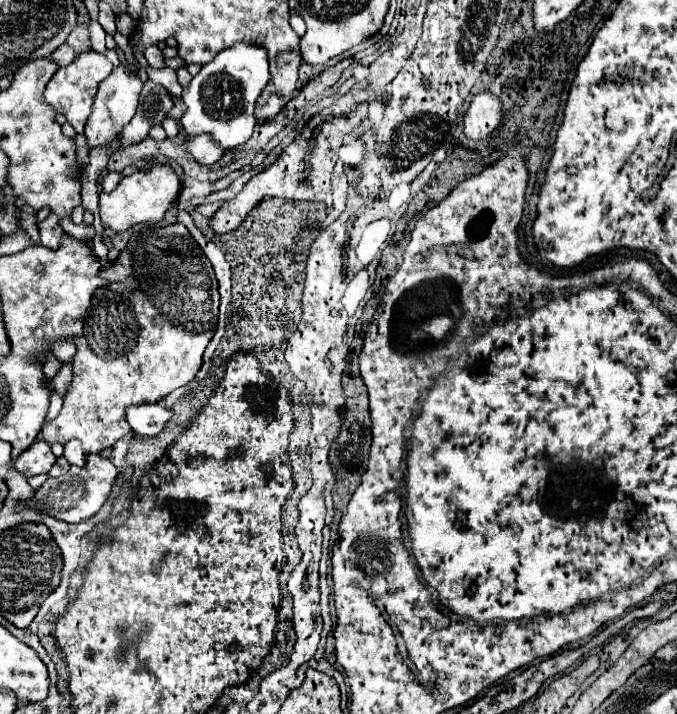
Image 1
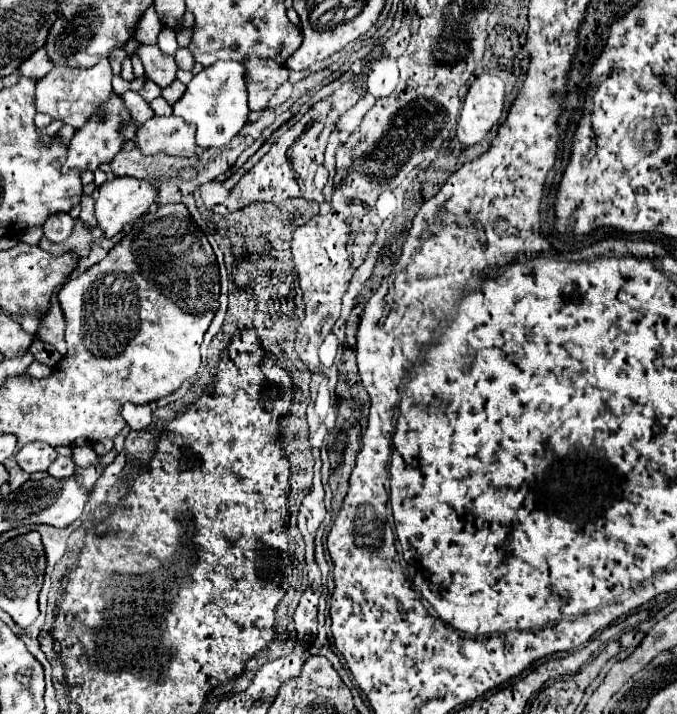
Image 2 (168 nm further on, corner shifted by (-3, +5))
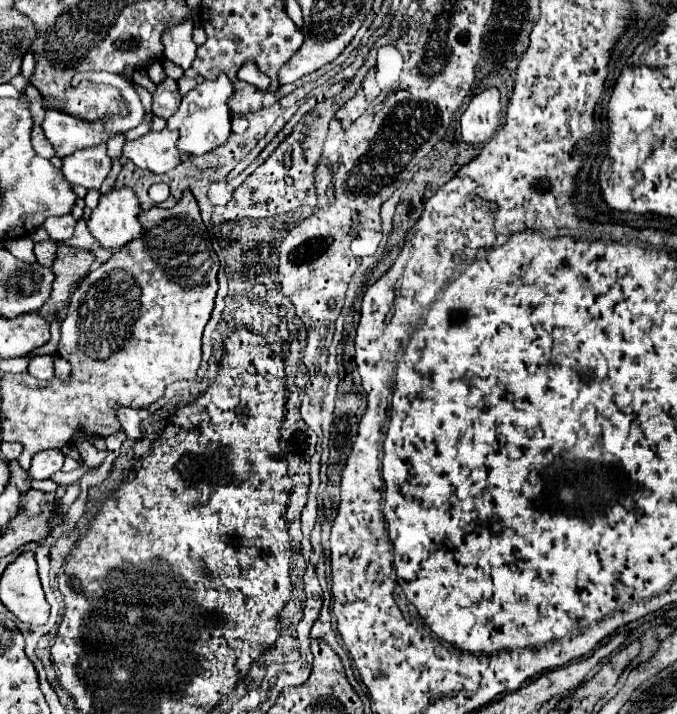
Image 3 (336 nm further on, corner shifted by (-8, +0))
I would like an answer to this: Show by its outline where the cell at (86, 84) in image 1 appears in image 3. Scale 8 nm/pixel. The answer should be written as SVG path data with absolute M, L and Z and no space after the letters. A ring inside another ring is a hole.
M92 72L92 76L94 76L94 82L104 82L108 86L116 86L120 90L120 94L124 94L124 102L128 102L128 118L104 118L104 122L80 122L80 118L72 118L68 112L46 110L42 130L44 130L46 138L52 142L52 146L56 148L56 154L60 158L70 156L72 152L76 152L80 148L88 148L88 146L96 146L100 142L106 142L110 136L114 136L118 132L128 132L130 128L136 128L146 114L138 94L132 88L132 82L128 82L124 76L112 74L112 72Z

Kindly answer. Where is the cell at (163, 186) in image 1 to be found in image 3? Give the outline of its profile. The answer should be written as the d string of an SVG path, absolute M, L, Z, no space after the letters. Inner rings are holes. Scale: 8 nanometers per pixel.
M114 188L100 196L98 206L88 218L88 228L92 236L108 250L116 252L130 240L140 236L138 214L142 212L134 190Z

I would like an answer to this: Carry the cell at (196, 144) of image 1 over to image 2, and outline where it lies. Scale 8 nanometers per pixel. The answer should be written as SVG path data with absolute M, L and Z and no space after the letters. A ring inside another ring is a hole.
M153 115L147 123L137 127L133 141L143 155L165 153L193 157L195 151L195 137L191 125L187 125L183 119L175 115L169 117Z

